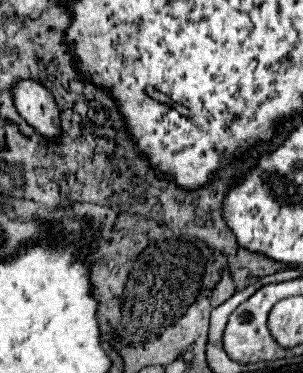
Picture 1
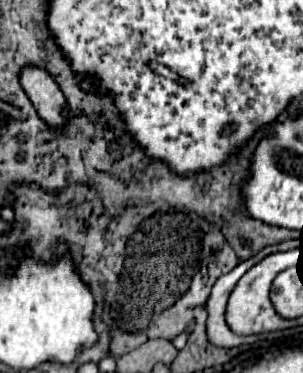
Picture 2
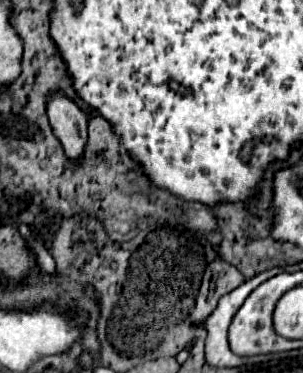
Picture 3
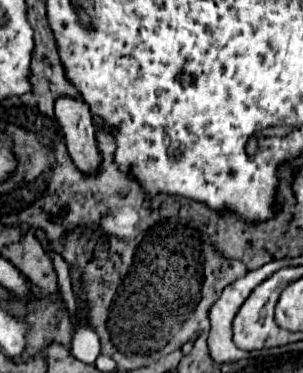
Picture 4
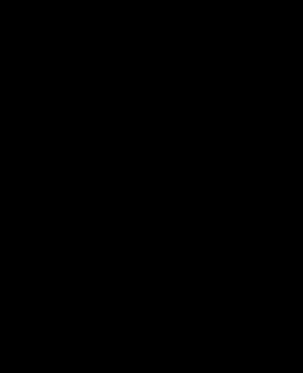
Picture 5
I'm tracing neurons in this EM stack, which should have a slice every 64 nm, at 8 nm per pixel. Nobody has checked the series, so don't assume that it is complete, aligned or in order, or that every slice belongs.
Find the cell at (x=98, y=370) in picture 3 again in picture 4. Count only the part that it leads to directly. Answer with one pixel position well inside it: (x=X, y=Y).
(x=106, y=365)

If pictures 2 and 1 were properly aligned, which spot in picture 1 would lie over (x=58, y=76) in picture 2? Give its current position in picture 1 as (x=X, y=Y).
(x=58, y=103)

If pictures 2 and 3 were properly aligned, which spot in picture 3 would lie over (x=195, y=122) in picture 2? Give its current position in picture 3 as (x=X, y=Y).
(x=208, y=138)

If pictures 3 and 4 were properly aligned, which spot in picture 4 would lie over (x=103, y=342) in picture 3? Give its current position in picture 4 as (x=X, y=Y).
(x=108, y=332)

